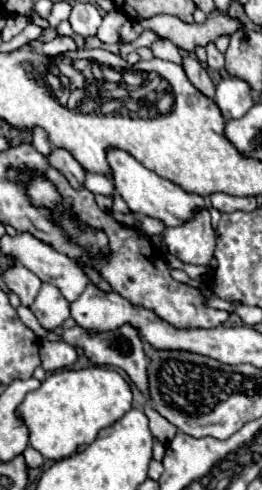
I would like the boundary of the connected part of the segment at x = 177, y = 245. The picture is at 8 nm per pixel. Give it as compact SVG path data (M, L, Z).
M198 209L194 215L178 227L166 227L160 235L152 237L156 247L166 247L184 263L208 265L214 253L214 229L210 225L208 209Z

